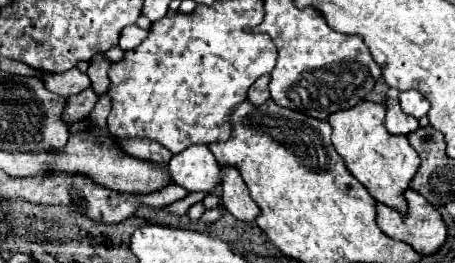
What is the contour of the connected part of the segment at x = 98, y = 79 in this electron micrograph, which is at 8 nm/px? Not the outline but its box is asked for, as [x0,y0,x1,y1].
[88,52,112,94]

